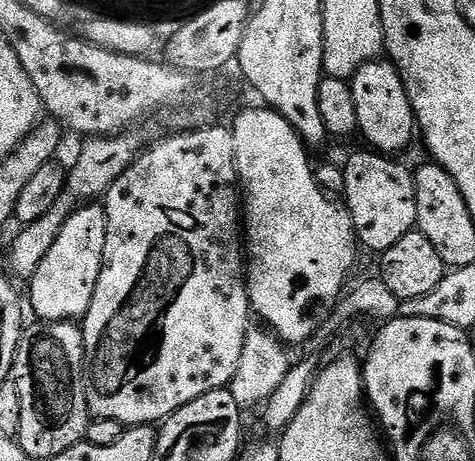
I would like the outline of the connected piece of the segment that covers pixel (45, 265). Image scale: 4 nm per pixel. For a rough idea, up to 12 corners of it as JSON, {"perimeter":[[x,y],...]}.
{"perimeter":[[80,205],[29,280],[40,323],[87,315],[107,211]]}

